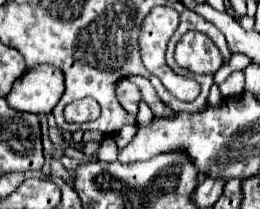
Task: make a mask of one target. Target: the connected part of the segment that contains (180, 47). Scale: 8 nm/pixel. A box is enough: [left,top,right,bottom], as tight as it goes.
[176,31,222,73]

